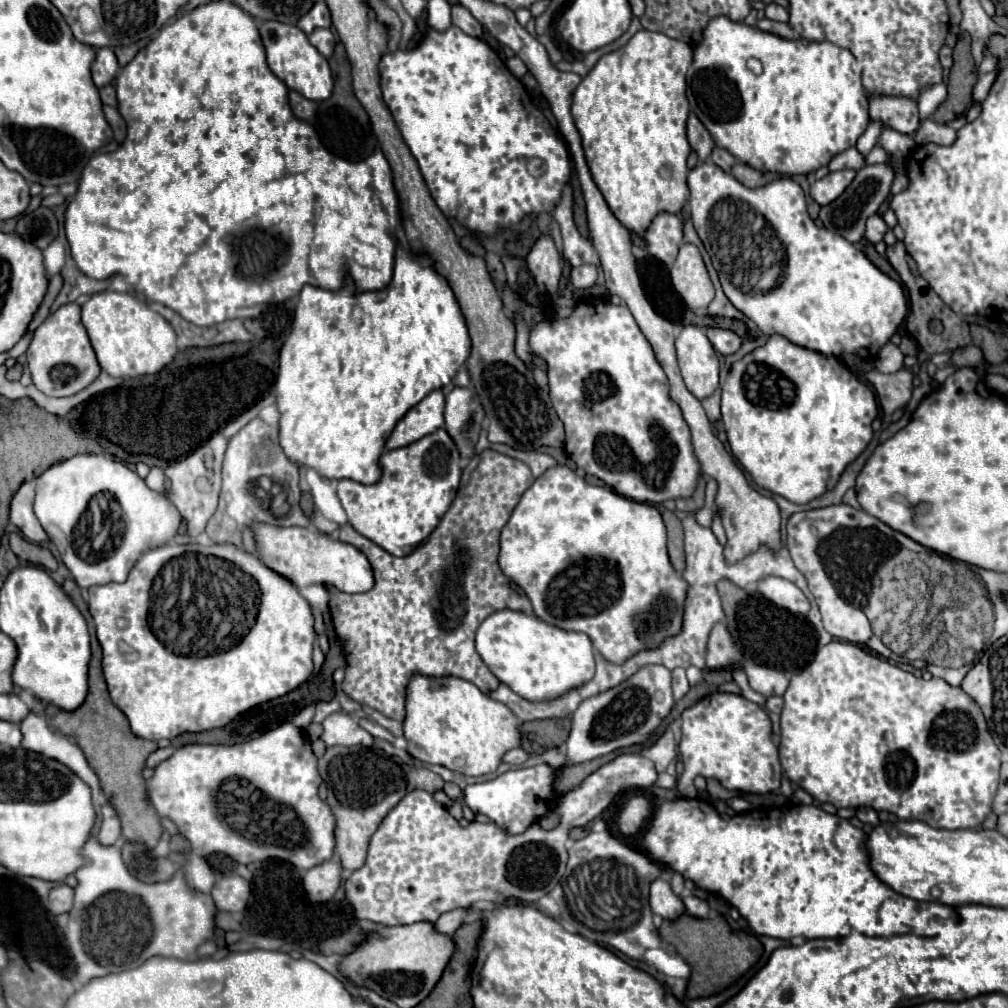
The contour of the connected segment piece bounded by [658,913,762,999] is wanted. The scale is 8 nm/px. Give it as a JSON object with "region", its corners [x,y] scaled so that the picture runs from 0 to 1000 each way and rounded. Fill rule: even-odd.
{"region":[[[679,906],[669,914],[659,914],[653,920],[653,928],[657,930],[657,934],[667,938],[671,945],[677,947],[687,961],[683,971],[683,981],[681,981],[683,991],[702,989],[722,979],[734,967],[738,967],[756,947],[756,936],[742,926],[734,926],[734,924],[724,926],[718,910],[710,910],[704,914],[704,912],[690,912]]]}

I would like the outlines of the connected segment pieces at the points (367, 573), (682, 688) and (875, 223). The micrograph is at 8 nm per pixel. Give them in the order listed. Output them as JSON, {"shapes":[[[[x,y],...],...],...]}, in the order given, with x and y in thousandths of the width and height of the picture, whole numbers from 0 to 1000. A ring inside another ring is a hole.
{"shapes":[[[[262,519],[252,521],[252,531],[256,537],[256,553],[262,561],[284,570],[294,582],[321,580],[333,582],[339,588],[363,588],[371,582],[369,561],[365,553],[341,537],[331,537],[327,531],[315,527],[313,523],[270,523]]],[[[671,662],[671,664],[667,666],[667,684],[669,684],[669,693],[671,693],[671,695],[673,695],[675,691],[679,691],[681,686],[685,684],[683,674],[681,674],[681,668],[679,668],[677,662]]],[[[865,213],[859,221],[859,237],[865,241],[873,241],[881,229],[881,223],[873,213]]]]}

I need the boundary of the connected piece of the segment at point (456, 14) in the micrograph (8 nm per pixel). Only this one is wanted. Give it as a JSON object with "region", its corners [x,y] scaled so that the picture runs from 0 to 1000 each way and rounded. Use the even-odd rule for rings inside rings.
{"region":[[[456,3],[448,5],[448,23],[450,23],[452,27],[456,27],[460,33],[468,35],[468,37],[476,37],[476,35],[478,35],[478,25],[468,17],[468,13],[466,13],[464,9],[458,7]]]}

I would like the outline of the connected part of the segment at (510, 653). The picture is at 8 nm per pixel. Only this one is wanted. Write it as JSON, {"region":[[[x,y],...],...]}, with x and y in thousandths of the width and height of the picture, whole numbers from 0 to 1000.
{"region":[[[492,606],[472,626],[472,646],[484,664],[524,695],[550,693],[589,670],[587,636],[579,628],[560,626],[518,606]]]}

